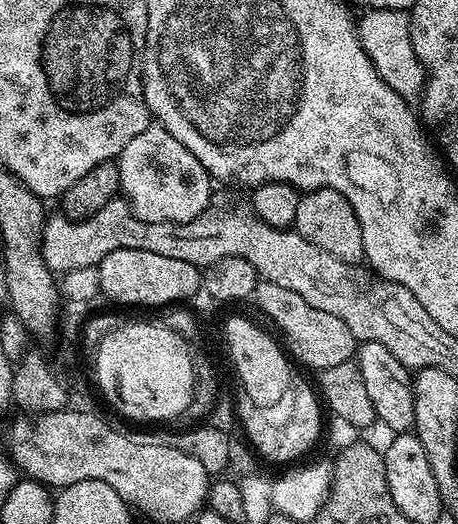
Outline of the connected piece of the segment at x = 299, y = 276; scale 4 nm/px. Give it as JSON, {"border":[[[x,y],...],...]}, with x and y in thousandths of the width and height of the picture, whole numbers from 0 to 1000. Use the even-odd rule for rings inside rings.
{"border":[[[467,370],[456,397],[434,406],[434,414],[406,426],[303,422],[303,414],[295,414],[282,389],[264,376],[245,380],[234,391],[225,391],[225,399],[216,399],[216,406],[199,406],[199,414],[188,418],[153,418],[140,406],[122,408],[109,408],[98,420],[98,431],[90,435],[90,489],[118,521],[210,510],[225,498],[225,490],[234,490],[234,483],[251,483],[251,475],[312,475],[321,483],[347,483],[347,490],[382,490],[382,498],[421,502],[432,513],[445,513],[487,490],[531,490],[557,511],[576,538],[635,552],[635,559],[653,559],[653,567],[662,567],[662,574],[675,576],[677,582],[688,582],[688,590],[705,590],[740,605],[740,613],[749,613],[749,620],[758,620],[758,628],[766,628],[766,635],[784,651],[797,639],[801,613],[801,643],[810,643],[810,655],[823,655],[830,647],[845,651],[845,609],[854,601],[849,586],[858,586],[862,574],[906,574],[906,567],[897,567],[897,559],[889,559],[880,544],[858,540],[849,532],[819,531],[817,519],[795,508],[753,502],[740,490],[723,490],[723,483],[679,468],[679,460],[662,454],[648,439],[600,437],[566,422],[566,414],[557,414],[552,397],[544,391],[541,378],[528,374],[524,380],[517,372]]]}

